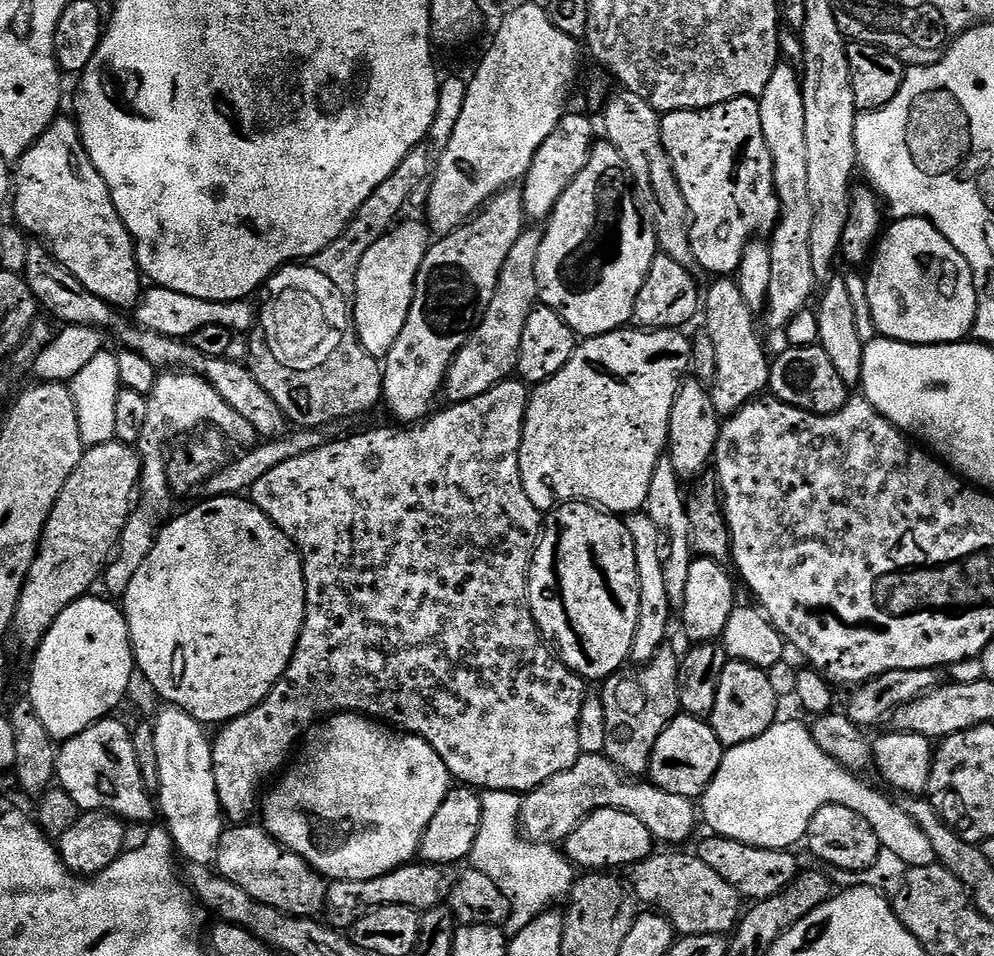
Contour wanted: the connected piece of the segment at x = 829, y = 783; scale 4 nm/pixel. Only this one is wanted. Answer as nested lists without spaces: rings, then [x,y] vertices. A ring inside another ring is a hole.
[[[778,720],[768,728],[766,734],[759,735],[758,738],[751,739],[750,742],[740,743],[736,747],[732,747],[725,751],[722,762],[719,764],[718,770],[715,772],[714,778],[707,786],[707,790],[700,797],[700,816],[709,827],[708,830],[713,835],[726,837],[728,840],[742,842],[746,845],[752,845],[755,848],[764,849],[782,849],[788,850],[796,845],[799,845],[808,834],[810,822],[813,820],[813,815],[826,805],[845,806],[848,810],[853,810],[858,813],[860,817],[864,818],[870,824],[870,828],[874,830],[874,834],[878,835],[878,840],[881,847],[886,848],[897,855],[908,868],[917,868],[918,866],[926,866],[935,863],[935,856],[933,854],[933,847],[926,839],[926,834],[909,815],[906,815],[901,807],[894,807],[893,802],[880,794],[874,787],[866,784],[857,773],[852,773],[848,768],[844,768],[832,756],[827,755],[816,742],[812,736],[811,729],[805,726],[798,720]]]

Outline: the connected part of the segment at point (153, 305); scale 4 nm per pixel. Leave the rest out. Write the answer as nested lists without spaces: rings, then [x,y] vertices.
[[[149,287],[141,295],[140,303],[134,309],[135,323],[141,328],[170,337],[172,340],[187,341],[194,330],[205,326],[226,326],[234,334],[251,333],[258,320],[258,308],[251,299],[230,302],[210,302],[206,298],[190,298],[190,294],[178,294],[178,290]]]

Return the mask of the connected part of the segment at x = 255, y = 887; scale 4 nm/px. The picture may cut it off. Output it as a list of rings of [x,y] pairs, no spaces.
[[[245,822],[225,827],[216,847],[214,868],[225,880],[234,882],[250,898],[292,916],[319,917],[325,911],[325,877],[315,872],[298,854],[283,848],[259,823]]]

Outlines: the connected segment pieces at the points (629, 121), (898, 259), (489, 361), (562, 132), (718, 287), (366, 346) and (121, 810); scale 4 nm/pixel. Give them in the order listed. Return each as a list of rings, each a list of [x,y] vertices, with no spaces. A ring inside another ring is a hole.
[[[623,90],[617,93],[617,96],[616,93],[609,95],[608,103],[602,109],[603,139],[612,144],[614,150],[618,150],[618,154],[622,154],[633,185],[643,199],[644,196],[648,199],[647,211],[650,213],[652,223],[656,225],[657,249],[689,270],[695,269],[697,263],[690,246],[692,215],[686,198],[682,198],[682,190],[676,181],[670,158],[662,146],[661,113],[656,112],[654,106],[646,102],[646,98],[638,98],[638,94]]]
[[[912,216],[887,225],[868,270],[866,294],[881,337],[907,344],[958,344],[971,333],[978,306],[972,271],[929,220]]]
[[[526,230],[518,242],[514,242],[510,254],[506,254],[490,306],[486,306],[484,315],[448,367],[442,392],[445,397],[448,395],[449,405],[470,402],[470,398],[486,394],[486,390],[498,386],[516,372],[518,350],[522,350],[522,330],[526,330],[526,318],[530,318],[532,309],[537,307],[540,299],[536,277],[540,238],[539,231]]]
[[[569,111],[550,130],[550,138],[538,146],[538,154],[534,154],[534,162],[530,162],[530,170],[524,175],[520,193],[524,203],[524,214],[529,221],[547,221],[553,210],[558,206],[562,194],[582,174],[586,162],[592,153],[592,145],[597,143],[598,128],[592,125],[592,120],[588,116],[583,116],[580,112]]]
[[[716,278],[702,296],[703,331],[714,338],[714,351],[718,361],[718,374],[710,386],[714,410],[721,418],[733,416],[742,406],[761,395],[768,388],[770,378],[770,356],[764,353],[764,344],[756,333],[757,317],[746,306],[742,290],[732,278]]]
[[[408,220],[405,224],[399,224],[378,238],[363,255],[361,265],[358,266],[354,332],[356,328],[359,347],[369,356],[377,358],[387,356],[390,346],[398,342],[402,326],[406,326],[406,314],[410,314],[418,270],[434,240],[427,223]]]
[[[117,718],[91,724],[82,734],[63,741],[56,754],[55,779],[84,812],[106,812],[125,822],[154,816],[154,800],[146,791],[138,762],[134,758],[129,725]]]

